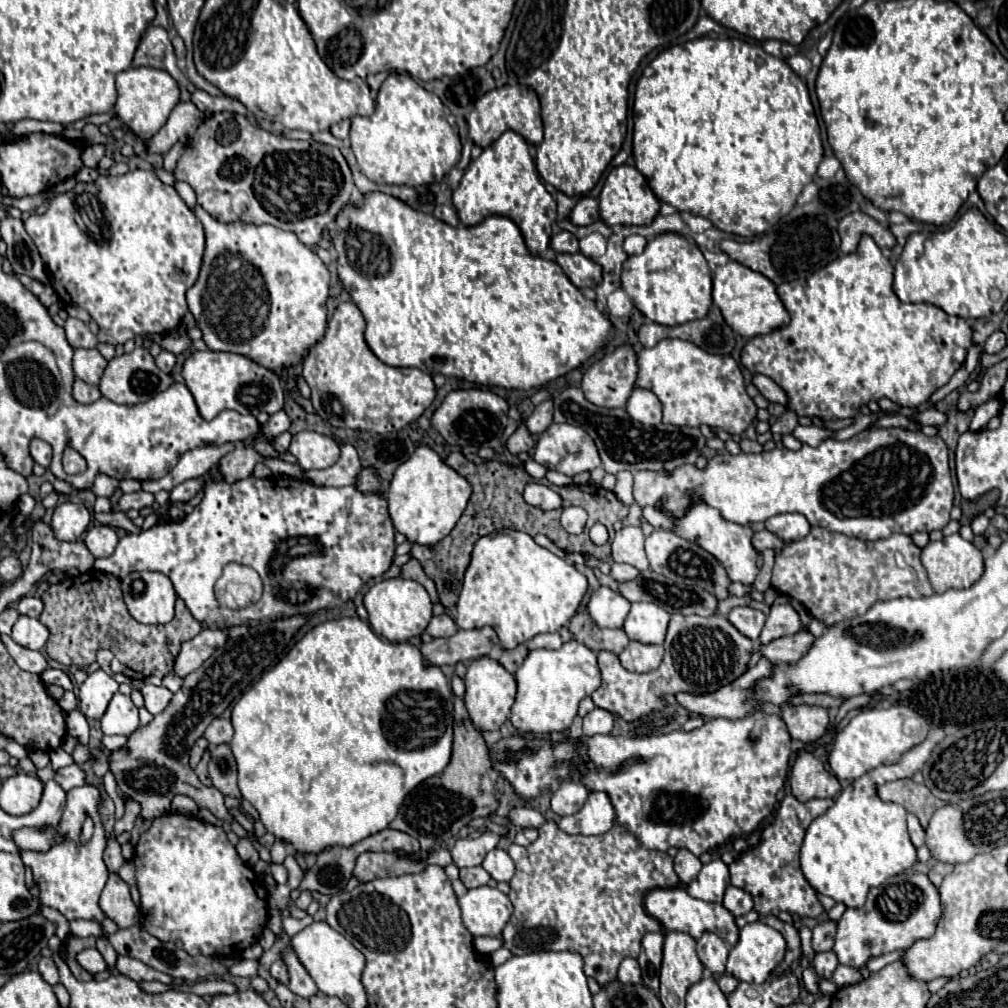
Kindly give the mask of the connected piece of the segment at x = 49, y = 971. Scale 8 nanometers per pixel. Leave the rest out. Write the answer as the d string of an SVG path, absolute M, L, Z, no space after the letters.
M41 958L41 960L39 960L39 974L41 974L51 986L55 986L55 984L59 982L59 970L57 970L53 958Z

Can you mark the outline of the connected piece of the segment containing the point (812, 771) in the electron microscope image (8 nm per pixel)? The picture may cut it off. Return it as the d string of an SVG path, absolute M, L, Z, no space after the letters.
M801 752L789 774L791 794L805 802L811 798L835 798L841 790L837 778L825 770L823 762L811 752Z

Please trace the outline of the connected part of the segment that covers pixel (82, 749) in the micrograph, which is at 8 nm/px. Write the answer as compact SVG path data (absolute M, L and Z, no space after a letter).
M79 742L79 744L75 746L75 750L73 750L73 760L75 760L77 764L85 764L85 762L93 762L95 758L93 758L93 754L91 754L89 746Z

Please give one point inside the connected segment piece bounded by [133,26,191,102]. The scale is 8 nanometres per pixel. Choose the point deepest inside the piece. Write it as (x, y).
(155, 49)

